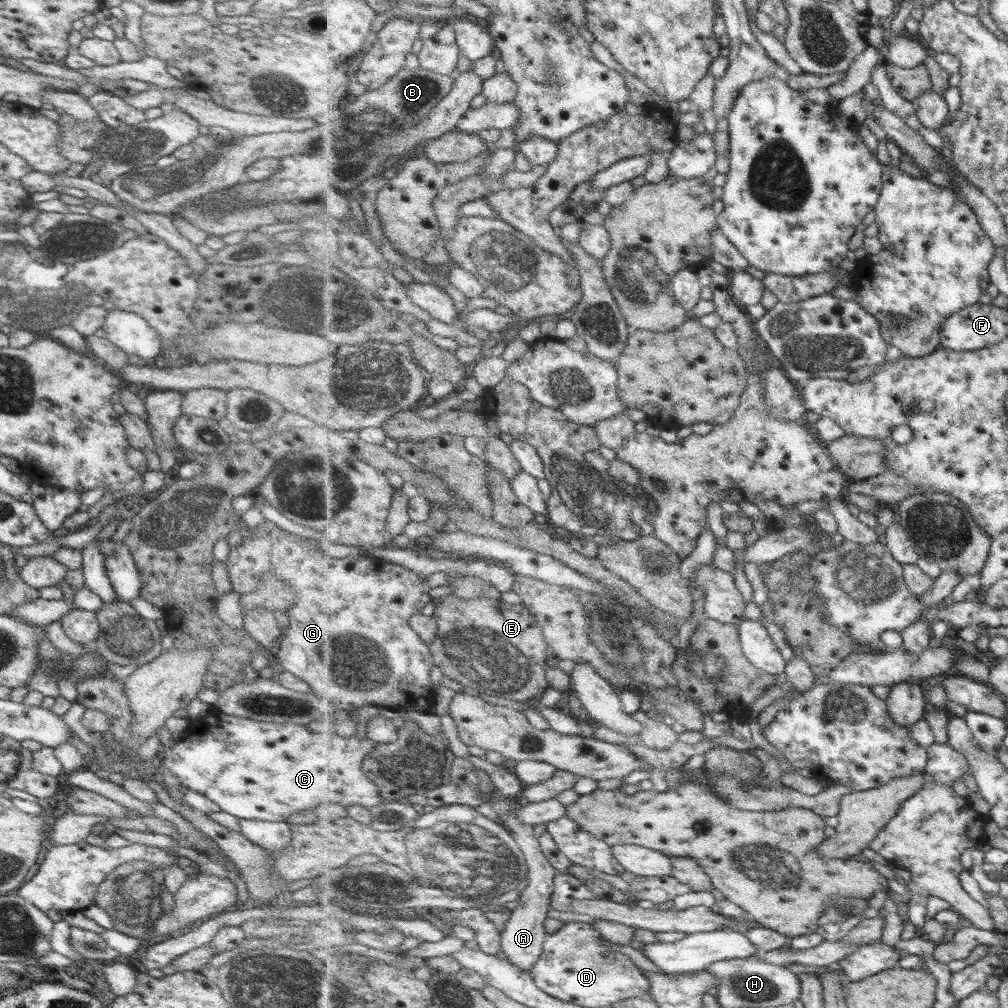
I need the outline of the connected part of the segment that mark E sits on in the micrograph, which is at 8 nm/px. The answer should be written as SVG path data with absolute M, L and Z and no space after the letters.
M452 592L439 598L432 618L438 625L438 636L430 648L434 662L444 677L479 693L489 693L522 703L526 700L535 700L536 703L550 687L549 660L555 657L554 650L545 641L544 632L537 626L536 616L524 604L509 604L501 599L487 597L465 600Z

